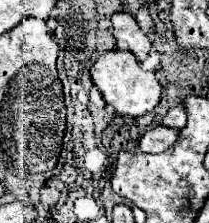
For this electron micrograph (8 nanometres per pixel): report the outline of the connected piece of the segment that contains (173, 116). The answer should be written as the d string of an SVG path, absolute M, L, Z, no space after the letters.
M176 106L170 108L168 114L162 120L164 126L172 126L172 128L184 128L186 126L186 108L184 106Z

